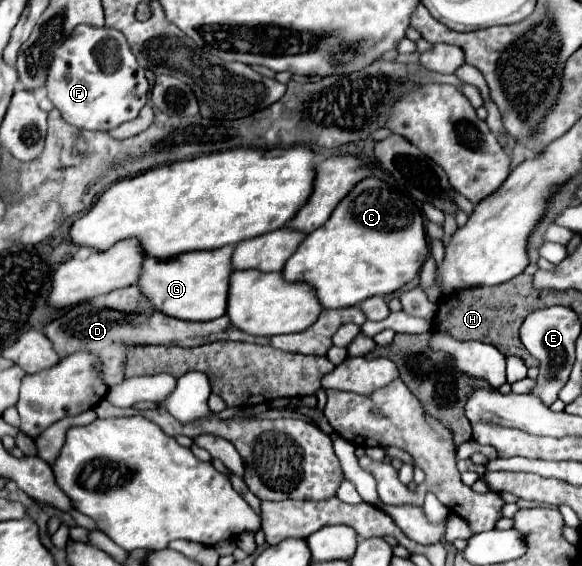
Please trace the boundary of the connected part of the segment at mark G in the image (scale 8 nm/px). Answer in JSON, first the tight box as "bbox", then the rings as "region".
{"bbox":[136,246,234,322],"region":[[[224,246],[206,252],[188,252],[186,256],[178,256],[178,260],[170,260],[170,264],[162,264],[162,260],[144,260],[136,286],[140,288],[140,294],[154,306],[156,312],[190,322],[214,320],[226,314],[224,310],[228,276],[232,274],[230,272],[232,250],[234,246]]]}

